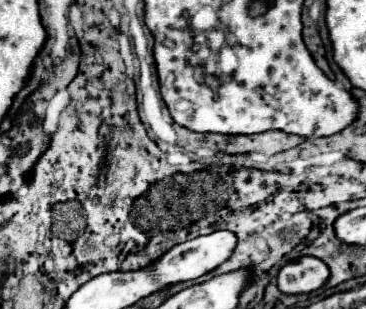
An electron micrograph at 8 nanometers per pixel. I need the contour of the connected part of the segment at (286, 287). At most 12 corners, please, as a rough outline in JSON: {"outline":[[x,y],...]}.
{"outline":[[317,257],[281,267],[283,293],[311,293],[325,285],[329,267]]}

